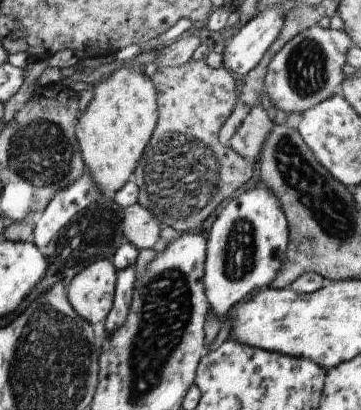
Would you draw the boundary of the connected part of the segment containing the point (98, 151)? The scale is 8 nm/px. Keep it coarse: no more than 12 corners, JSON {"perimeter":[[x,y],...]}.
{"perimeter":[[149,72],[97,83],[75,125],[103,197],[130,179],[158,121]]}

